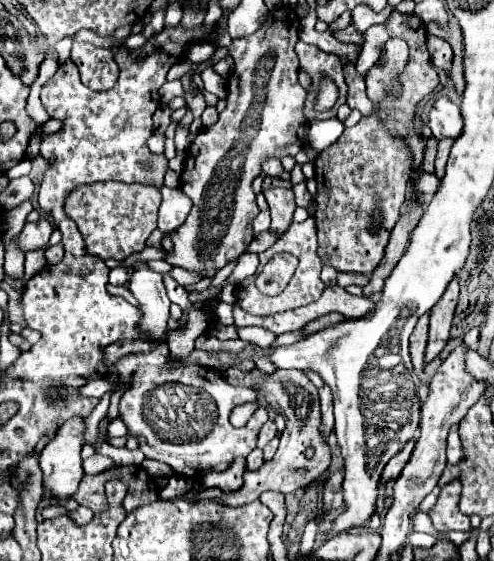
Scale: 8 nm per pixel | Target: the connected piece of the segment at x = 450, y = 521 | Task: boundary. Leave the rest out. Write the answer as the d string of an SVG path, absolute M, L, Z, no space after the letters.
M459 480L449 482L447 486L443 486L437 504L429 510L433 528L437 532L449 532L449 530L469 532L471 530L469 516L465 516L459 510L459 494L461 494L461 482Z

